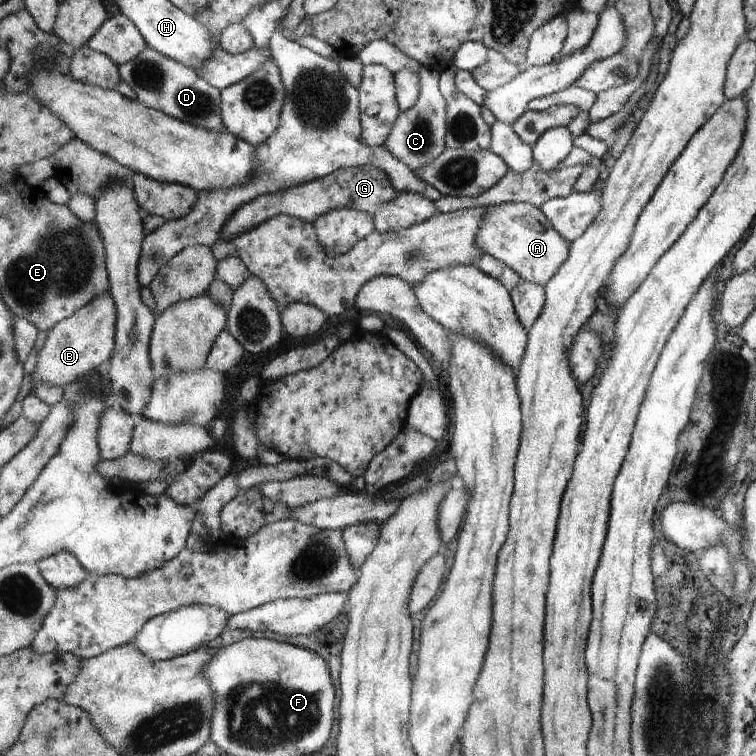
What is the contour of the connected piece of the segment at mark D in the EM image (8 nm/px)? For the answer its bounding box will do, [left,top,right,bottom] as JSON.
[120,46,227,132]

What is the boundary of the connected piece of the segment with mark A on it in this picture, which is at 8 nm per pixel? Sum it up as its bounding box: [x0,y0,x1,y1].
[477,203,570,285]

